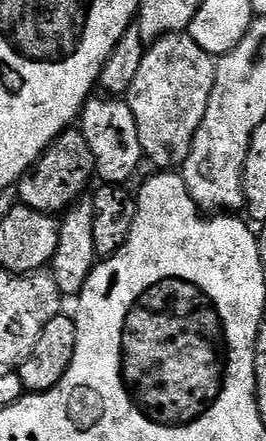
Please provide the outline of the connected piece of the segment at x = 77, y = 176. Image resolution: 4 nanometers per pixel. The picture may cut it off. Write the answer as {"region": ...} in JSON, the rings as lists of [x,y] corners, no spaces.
{"region":[[[68,129],[62,131],[39,158],[39,162],[23,174],[17,184],[18,202],[29,209],[55,217],[80,202],[84,198],[83,190],[87,186],[90,188],[91,179],[95,178],[93,149],[89,149],[89,141],[85,141],[82,130]]]}

